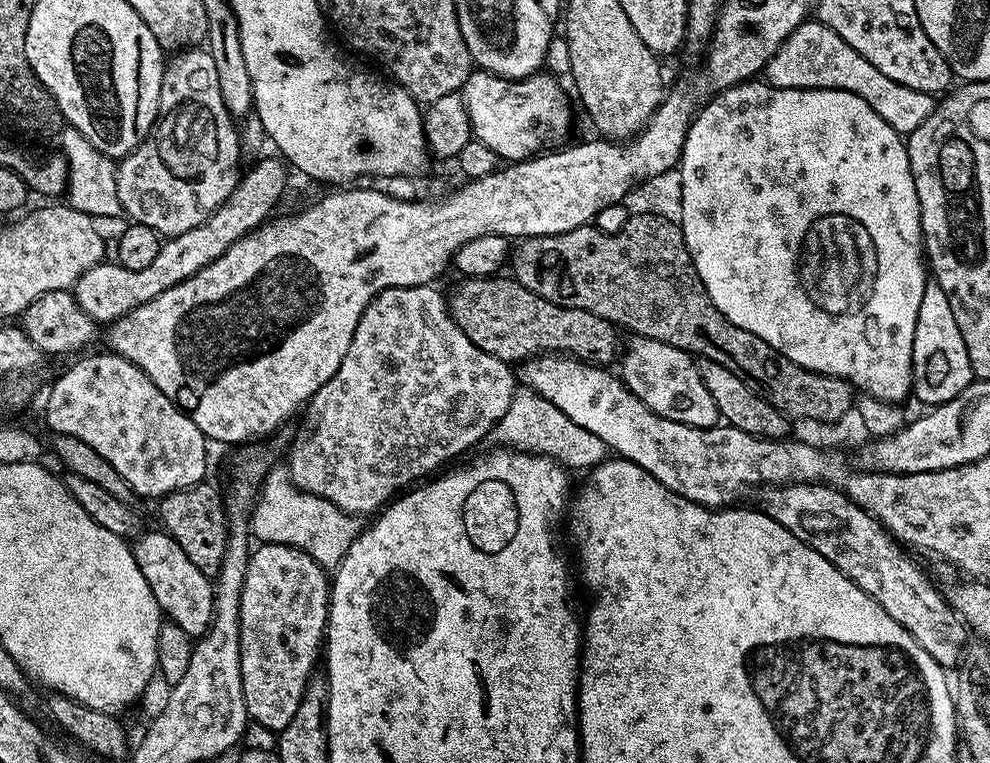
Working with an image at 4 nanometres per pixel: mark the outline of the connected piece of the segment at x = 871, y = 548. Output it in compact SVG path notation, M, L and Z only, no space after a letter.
M774 484L761 487L758 495L759 511L774 518L778 526L786 526L794 538L818 550L854 586L870 594L941 668L951 670L959 665L962 646L970 640L969 629L944 599L943 591L928 581L927 574L907 556L909 553L879 520L830 484Z

